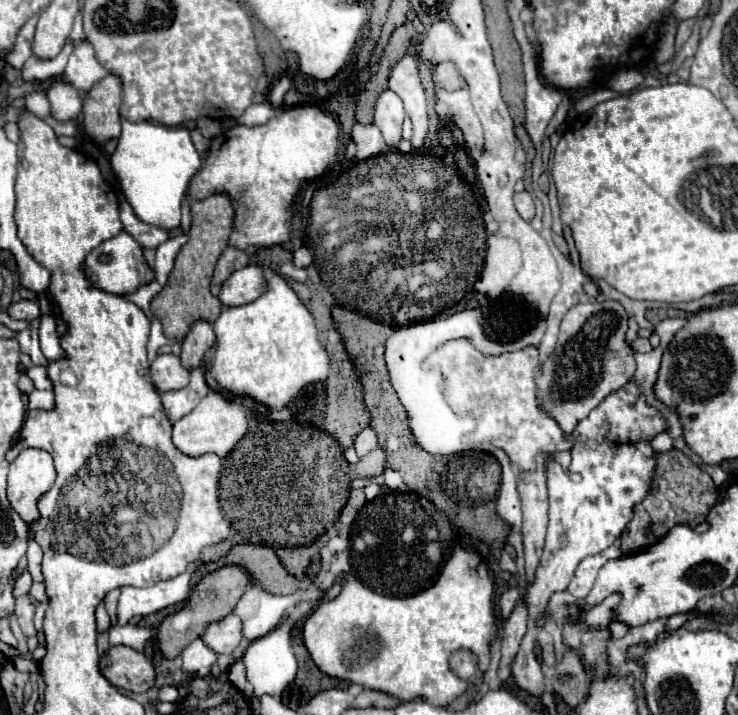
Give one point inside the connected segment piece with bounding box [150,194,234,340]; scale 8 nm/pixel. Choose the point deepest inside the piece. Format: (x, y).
(184, 299)

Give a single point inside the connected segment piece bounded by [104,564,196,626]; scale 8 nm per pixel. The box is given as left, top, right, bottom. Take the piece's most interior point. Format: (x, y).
(133, 602)

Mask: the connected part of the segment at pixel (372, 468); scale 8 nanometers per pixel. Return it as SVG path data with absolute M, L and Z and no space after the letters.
M376 448L368 456L360 458L360 462L356 464L356 470L360 472L362 478L372 478L372 476L378 476L384 472L384 468L386 468L384 464L386 464L386 456L384 456L382 448Z

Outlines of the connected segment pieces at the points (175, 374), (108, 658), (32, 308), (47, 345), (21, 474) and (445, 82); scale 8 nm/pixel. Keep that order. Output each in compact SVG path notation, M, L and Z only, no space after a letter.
M174 354L158 356L150 364L150 382L158 392L180 390L188 384L188 380L190 380L190 370L182 368L178 356Z
M110 646L100 658L100 672L112 686L130 692L146 692L156 678L152 662L128 646Z
M20 300L20 302L10 304L8 312L16 320L32 322L32 320L36 320L40 316L40 306L38 306L38 302L32 302L32 300Z
M48 312L46 318L42 318L40 322L40 348L48 362L54 362L66 356L64 348L60 346L60 338L56 334L56 320L52 312Z
M36 448L22 450L20 456L10 464L8 502L26 524L40 520L36 504L38 498L54 484L54 476L54 462L50 460L48 452Z
M442 62L438 66L440 66L440 72L436 74L436 78L444 90L456 90L456 88L464 86L464 78L458 74L458 70L452 62Z

